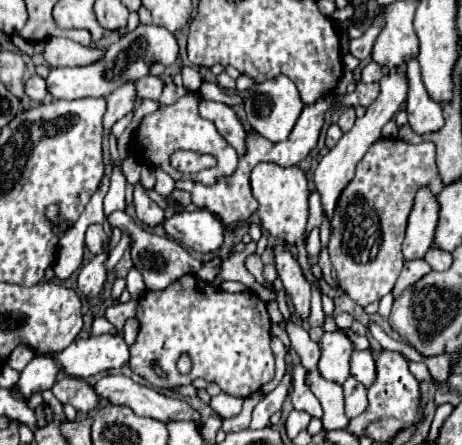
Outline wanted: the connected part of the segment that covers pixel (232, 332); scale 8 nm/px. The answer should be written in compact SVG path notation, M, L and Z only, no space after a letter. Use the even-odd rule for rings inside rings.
M186 274L166 290L148 290L140 298L136 318L140 320L140 334L130 348L128 366L154 386L174 388L178 384L192 384L194 378L204 378L206 382L216 382L226 394L246 398L274 378L270 316L266 304L254 292L222 292ZM182 354L188 354L192 360L192 370L188 374L180 374L176 368ZM156 366L164 370L164 378L154 374Z

